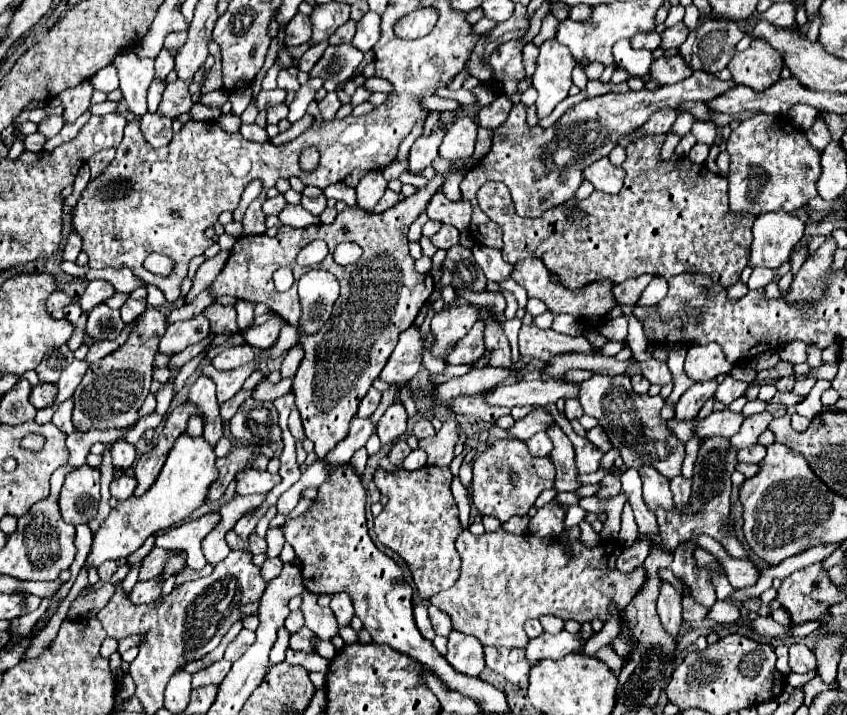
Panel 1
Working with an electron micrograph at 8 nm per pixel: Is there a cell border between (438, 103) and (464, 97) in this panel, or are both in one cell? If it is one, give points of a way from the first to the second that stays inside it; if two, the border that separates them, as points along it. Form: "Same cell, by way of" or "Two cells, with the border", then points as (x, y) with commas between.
Two cells, with the border (435, 95), (441, 96), (442, 98), (449, 98), (450, 100), (457, 100), (462, 105), (463, 109)

